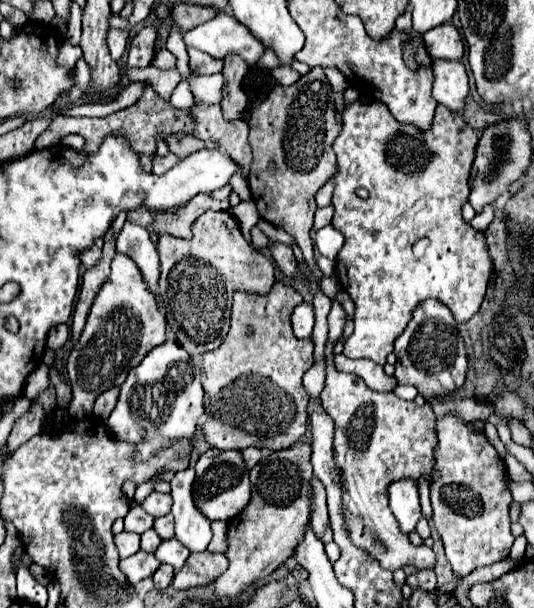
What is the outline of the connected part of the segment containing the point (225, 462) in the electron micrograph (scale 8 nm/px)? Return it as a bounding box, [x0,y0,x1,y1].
[193,448,251,522]

